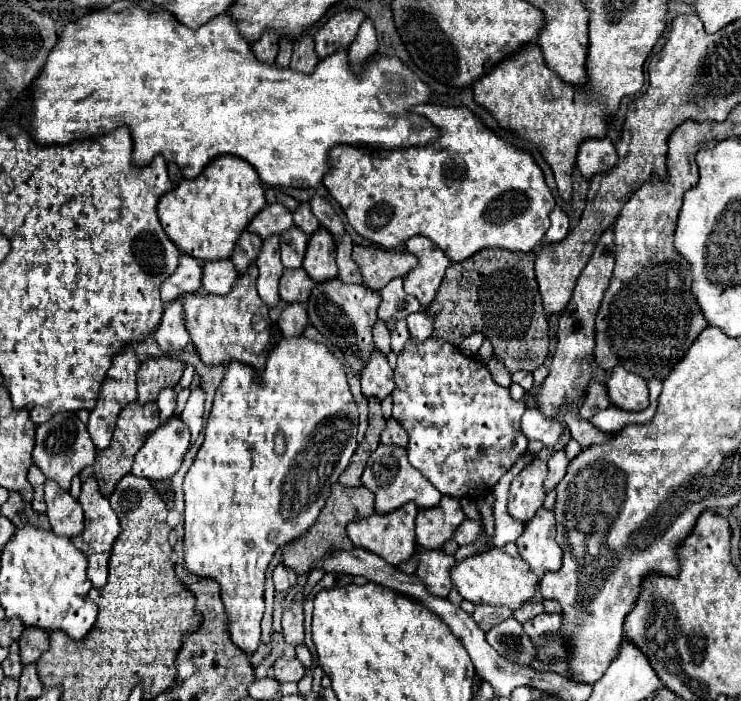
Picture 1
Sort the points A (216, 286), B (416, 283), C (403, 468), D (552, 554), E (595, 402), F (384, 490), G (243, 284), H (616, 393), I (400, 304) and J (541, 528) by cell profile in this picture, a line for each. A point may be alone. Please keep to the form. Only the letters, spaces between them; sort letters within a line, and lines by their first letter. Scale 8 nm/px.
A
B
C F
D J
E
G
H
I

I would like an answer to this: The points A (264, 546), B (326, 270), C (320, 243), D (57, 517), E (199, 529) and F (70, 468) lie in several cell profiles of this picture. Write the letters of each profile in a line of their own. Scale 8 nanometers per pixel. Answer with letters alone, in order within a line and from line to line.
A E
B C
D
F

